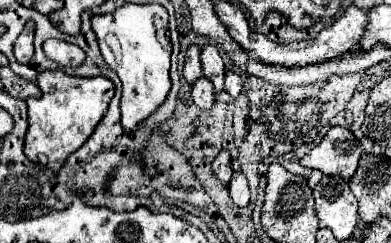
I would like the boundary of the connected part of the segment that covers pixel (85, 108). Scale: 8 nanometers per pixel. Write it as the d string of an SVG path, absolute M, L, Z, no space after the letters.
M46 70L42 76L36 78L38 88L42 90L40 98L28 98L28 132L26 132L26 142L24 142L24 154L28 156L30 162L38 162L38 156L44 154L48 158L48 168L52 172L58 172L66 158L76 152L94 132L96 124L102 120L104 112L108 110L108 104L114 96L114 84L106 76L96 76L96 78L80 78L80 76L68 76L62 70Z

